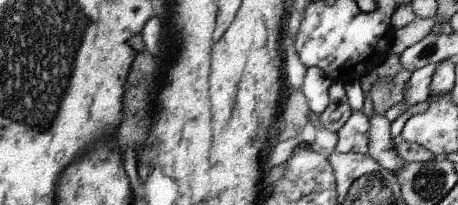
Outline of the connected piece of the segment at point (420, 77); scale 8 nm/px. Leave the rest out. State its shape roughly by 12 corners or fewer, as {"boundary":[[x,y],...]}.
{"boundary":[[436,64],[410,74],[402,102],[384,114],[394,122],[408,108],[428,102]]}

